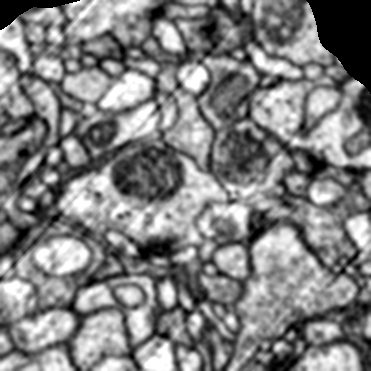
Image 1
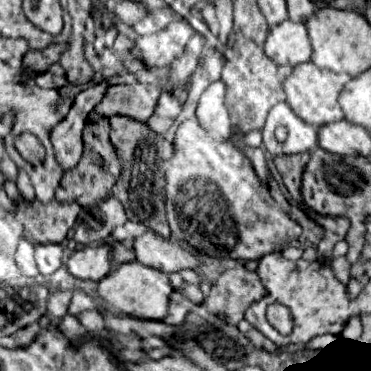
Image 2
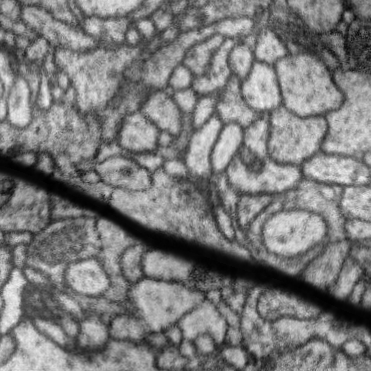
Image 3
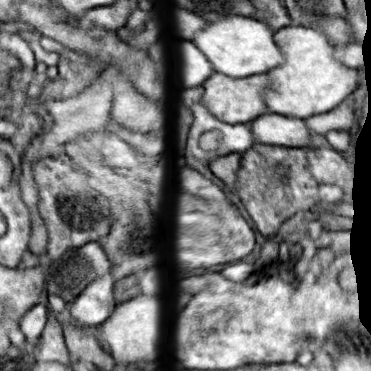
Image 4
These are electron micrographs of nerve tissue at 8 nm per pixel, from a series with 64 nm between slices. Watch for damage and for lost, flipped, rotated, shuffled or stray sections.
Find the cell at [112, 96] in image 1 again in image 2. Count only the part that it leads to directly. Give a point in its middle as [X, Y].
[140, 292]

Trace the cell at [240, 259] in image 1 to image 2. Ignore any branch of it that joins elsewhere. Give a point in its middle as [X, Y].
[164, 48]

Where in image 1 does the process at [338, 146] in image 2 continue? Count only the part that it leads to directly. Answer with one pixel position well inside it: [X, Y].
[36, 332]

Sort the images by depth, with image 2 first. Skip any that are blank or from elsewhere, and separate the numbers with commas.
2, 4, 3, 1

